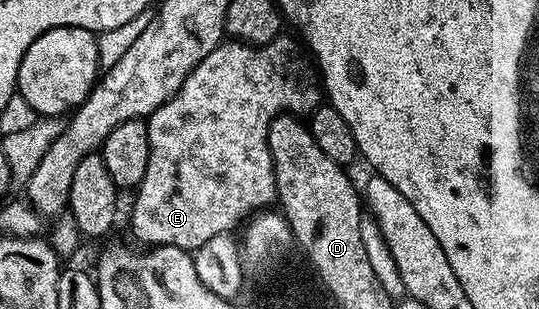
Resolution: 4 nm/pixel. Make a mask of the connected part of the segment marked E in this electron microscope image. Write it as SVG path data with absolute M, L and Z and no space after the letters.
M279 37L268 44L260 44L258 46L237 41L223 41L219 43L216 49L212 49L212 53L208 53L208 57L204 57L204 61L200 61L200 65L196 65L196 69L192 69L192 73L188 73L184 85L180 85L178 92L167 103L160 105L160 109L156 109L148 116L146 119L148 145L150 146L148 169L144 169L144 181L133 192L134 208L130 211L130 227L134 230L135 237L140 242L146 243L142 245L145 245L147 248L179 247L193 253L200 245L204 245L204 241L209 241L211 237L216 237L217 235L233 232L235 230L233 227L237 223L239 225L245 224L251 215L267 210L277 200L276 173L272 165L272 153L268 149L270 122L276 116L284 114L299 117L309 116L310 112L319 107L324 99L324 91L320 86L319 76L312 66L311 56L303 50L299 40L297 38L294 39Z

